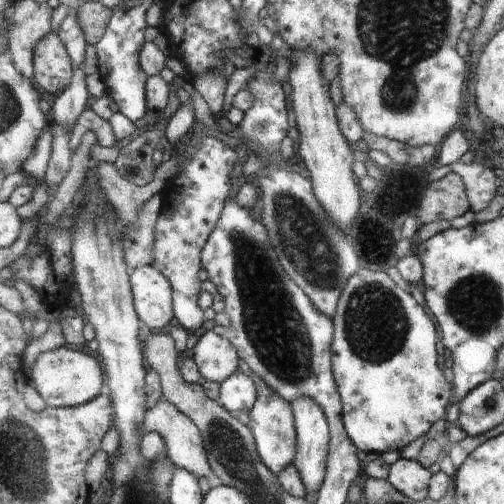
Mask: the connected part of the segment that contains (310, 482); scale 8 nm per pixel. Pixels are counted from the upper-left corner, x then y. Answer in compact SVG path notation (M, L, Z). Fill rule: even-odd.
M299 399L291 405L297 422L297 455L292 464L302 480L306 493L308 495L318 493L328 472L329 444L331 443L328 418L325 416L324 409L320 409L320 406L312 400Z

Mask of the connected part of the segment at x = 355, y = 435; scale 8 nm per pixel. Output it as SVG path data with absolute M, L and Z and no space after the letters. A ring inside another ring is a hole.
M360 268L349 277L337 303L333 320L333 376L344 406L344 424L357 451L376 446L376 453L399 452L410 442L422 438L434 422L446 417L450 404L448 380L436 366L436 328L411 294L398 288L384 272Z

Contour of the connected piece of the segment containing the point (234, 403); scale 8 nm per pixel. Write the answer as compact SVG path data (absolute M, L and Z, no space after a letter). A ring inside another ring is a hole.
M240 370L235 373L226 383L222 384L222 397L219 403L229 412L251 410L257 398L252 380L248 379Z

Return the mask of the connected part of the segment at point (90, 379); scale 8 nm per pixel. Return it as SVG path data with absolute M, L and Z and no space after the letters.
M68 346L43 353L34 364L34 382L49 407L78 407L100 398L105 387L102 362L92 354L72 350Z

